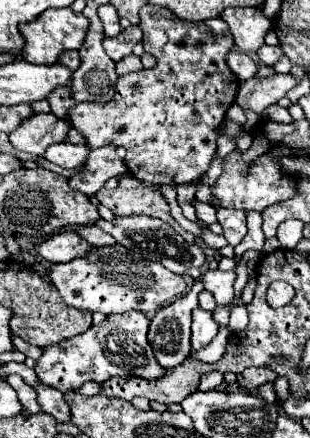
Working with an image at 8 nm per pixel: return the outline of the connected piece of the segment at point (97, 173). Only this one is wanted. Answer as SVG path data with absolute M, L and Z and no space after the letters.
M107 145L97 151L91 151L89 161L83 165L83 171L73 175L69 179L69 183L77 191L81 191L85 195L93 195L105 185L107 179L121 175L121 173L127 173L127 167L125 167L123 159L117 157L115 147Z

